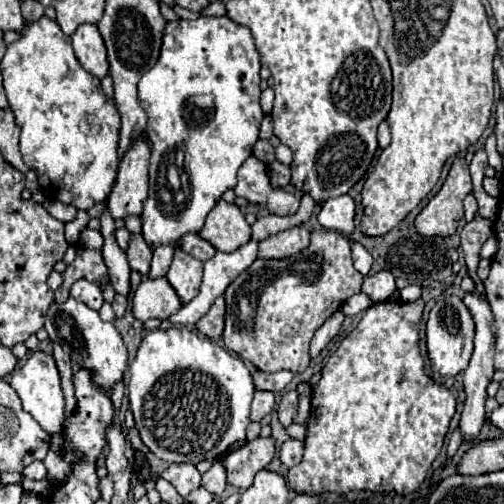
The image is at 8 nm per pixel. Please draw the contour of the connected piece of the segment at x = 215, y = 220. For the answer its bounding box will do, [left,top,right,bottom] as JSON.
[197,198,251,252]

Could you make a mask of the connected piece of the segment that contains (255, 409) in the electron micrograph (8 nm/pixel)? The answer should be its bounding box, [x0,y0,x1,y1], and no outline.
[251,390,275,421]

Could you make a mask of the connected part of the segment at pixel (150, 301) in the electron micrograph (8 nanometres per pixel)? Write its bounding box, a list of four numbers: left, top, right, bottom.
[131,278,181,320]

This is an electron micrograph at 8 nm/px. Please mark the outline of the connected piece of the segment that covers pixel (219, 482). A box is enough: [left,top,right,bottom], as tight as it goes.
[205,462,227,496]

